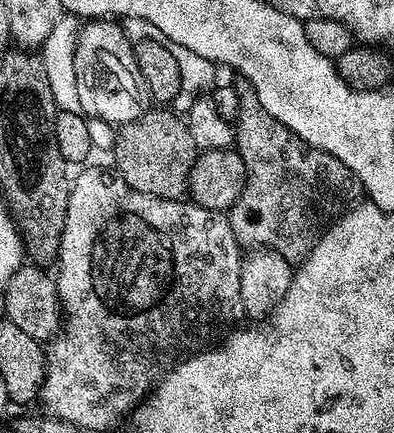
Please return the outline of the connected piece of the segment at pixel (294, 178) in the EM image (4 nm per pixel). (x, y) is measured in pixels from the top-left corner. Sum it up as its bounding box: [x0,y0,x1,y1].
[229,78,357,261]

